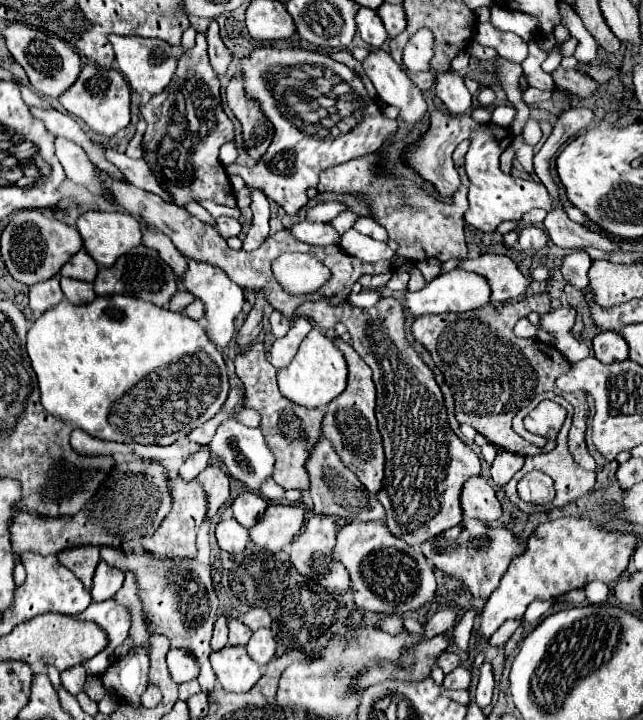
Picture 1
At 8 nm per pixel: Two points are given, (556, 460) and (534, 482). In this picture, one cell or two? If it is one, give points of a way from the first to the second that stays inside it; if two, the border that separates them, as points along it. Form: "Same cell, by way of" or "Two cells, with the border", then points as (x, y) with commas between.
Two cells, with the border (519, 481), (524, 479), (527, 473), (534, 470), (547, 474), (548, 478), (551, 478), (552, 482), (554, 482), (555, 498), (552, 500), (552, 503)

